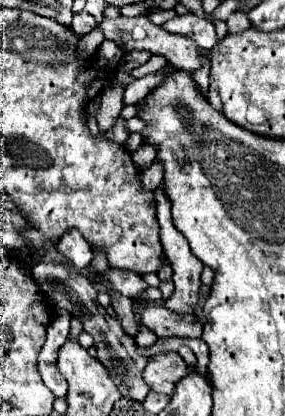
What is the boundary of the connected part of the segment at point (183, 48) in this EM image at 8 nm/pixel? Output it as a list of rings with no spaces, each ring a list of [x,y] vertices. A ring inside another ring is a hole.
[[[135,16],[135,18],[115,18],[115,20],[103,20],[99,24],[99,28],[103,30],[103,36],[105,40],[113,40],[119,48],[123,50],[147,50],[151,54],[161,54],[167,58],[169,64],[185,70],[185,72],[193,72],[195,68],[201,68],[201,48],[193,42],[193,40],[187,40],[185,36],[177,36],[177,34],[169,34],[165,32],[161,26],[153,24],[147,16]]]

